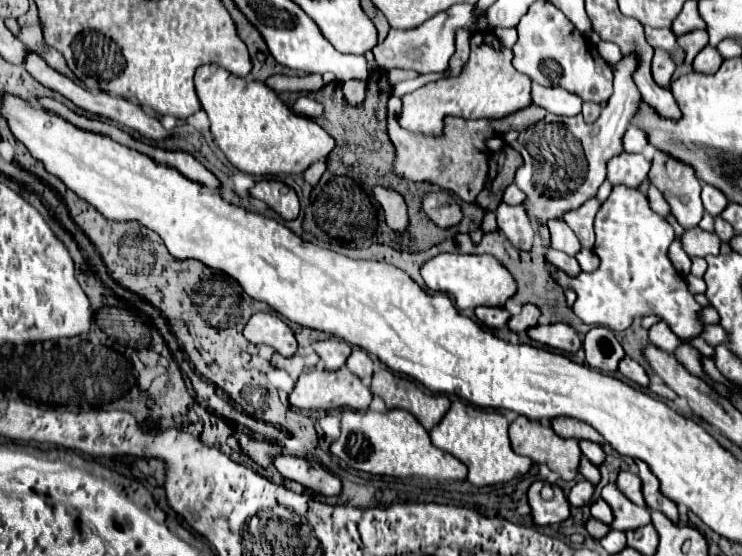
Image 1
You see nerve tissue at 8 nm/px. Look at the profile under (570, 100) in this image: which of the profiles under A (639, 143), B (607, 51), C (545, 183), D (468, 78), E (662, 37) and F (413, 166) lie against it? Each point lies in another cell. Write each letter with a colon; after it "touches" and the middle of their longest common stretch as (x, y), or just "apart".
A: apart
B: apart
C: touches (562, 114)
D: touches (530, 93)
E: apart
F: touches (540, 106)

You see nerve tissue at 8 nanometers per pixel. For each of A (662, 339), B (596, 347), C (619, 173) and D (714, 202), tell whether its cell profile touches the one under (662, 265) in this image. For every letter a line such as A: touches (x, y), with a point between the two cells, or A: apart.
A: touches (674, 334)
B: touches (605, 326)
C: touches (627, 185)
D: apart

